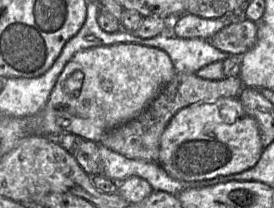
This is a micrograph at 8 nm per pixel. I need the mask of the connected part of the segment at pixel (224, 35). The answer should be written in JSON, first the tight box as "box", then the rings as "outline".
{"box":[208,18,257,56],"outline":[[[240,18],[225,25],[208,40],[216,49],[232,56],[242,56],[256,43],[257,26],[254,22]]]}

